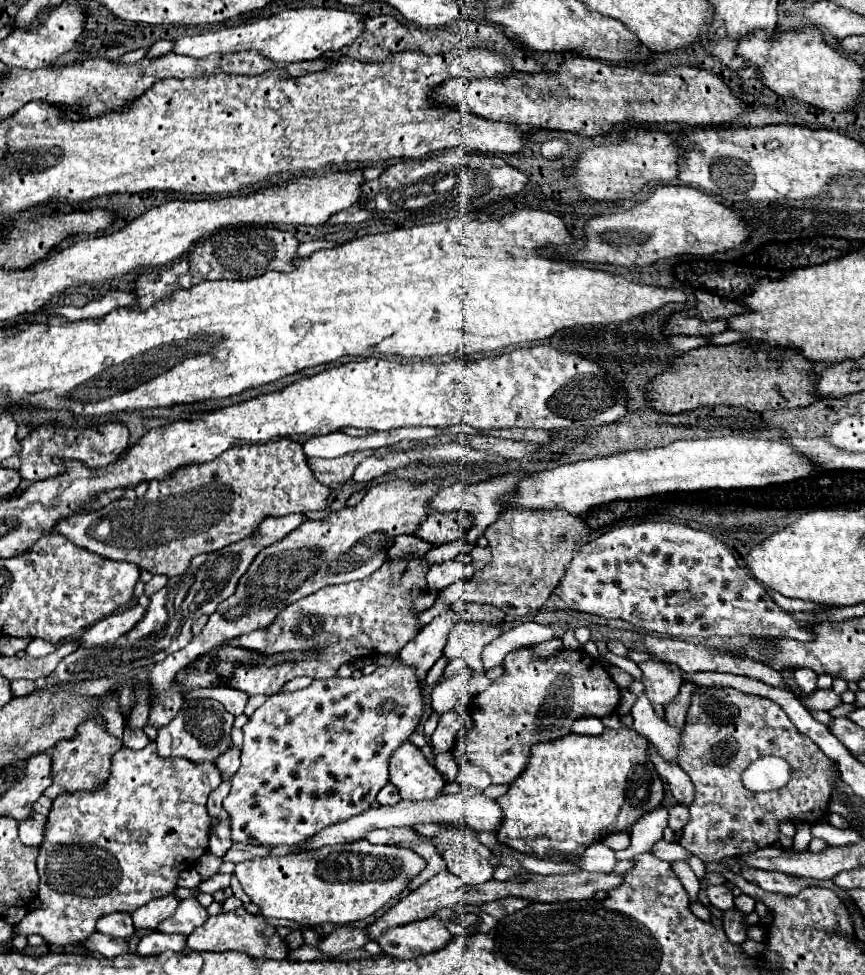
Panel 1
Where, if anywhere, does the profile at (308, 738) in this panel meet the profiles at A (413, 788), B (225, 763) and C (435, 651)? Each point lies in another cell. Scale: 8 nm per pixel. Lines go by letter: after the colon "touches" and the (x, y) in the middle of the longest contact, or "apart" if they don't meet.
A: touches (390, 756)
B: touches (239, 765)
C: touches (415, 668)

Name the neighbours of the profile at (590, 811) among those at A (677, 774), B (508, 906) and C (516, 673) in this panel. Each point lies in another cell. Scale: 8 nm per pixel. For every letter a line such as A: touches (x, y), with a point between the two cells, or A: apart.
A: touches (655, 767)
B: apart
C: touches (530, 753)

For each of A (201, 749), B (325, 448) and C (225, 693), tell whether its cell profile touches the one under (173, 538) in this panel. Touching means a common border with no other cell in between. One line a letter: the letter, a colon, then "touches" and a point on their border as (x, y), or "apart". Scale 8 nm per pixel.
A: apart
B: touches (304, 452)
C: apart

